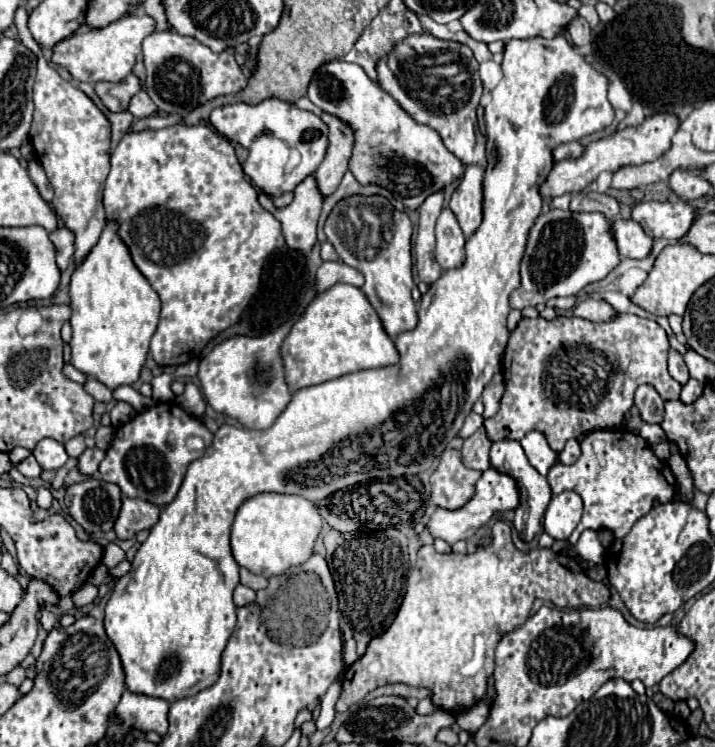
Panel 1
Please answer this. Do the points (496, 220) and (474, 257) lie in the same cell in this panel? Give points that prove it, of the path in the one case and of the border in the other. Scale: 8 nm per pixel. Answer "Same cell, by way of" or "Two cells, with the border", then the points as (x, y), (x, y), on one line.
Same cell, by way of (498, 232), (476, 257)

